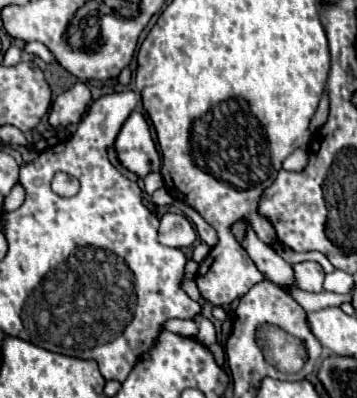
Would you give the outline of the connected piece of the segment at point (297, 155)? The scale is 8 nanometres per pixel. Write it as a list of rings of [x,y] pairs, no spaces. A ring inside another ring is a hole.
[[[297,149],[297,151],[293,151],[293,153],[285,159],[283,169],[285,169],[285,171],[303,171],[303,169],[305,169],[305,163],[307,163],[307,153],[301,151],[301,149]]]

